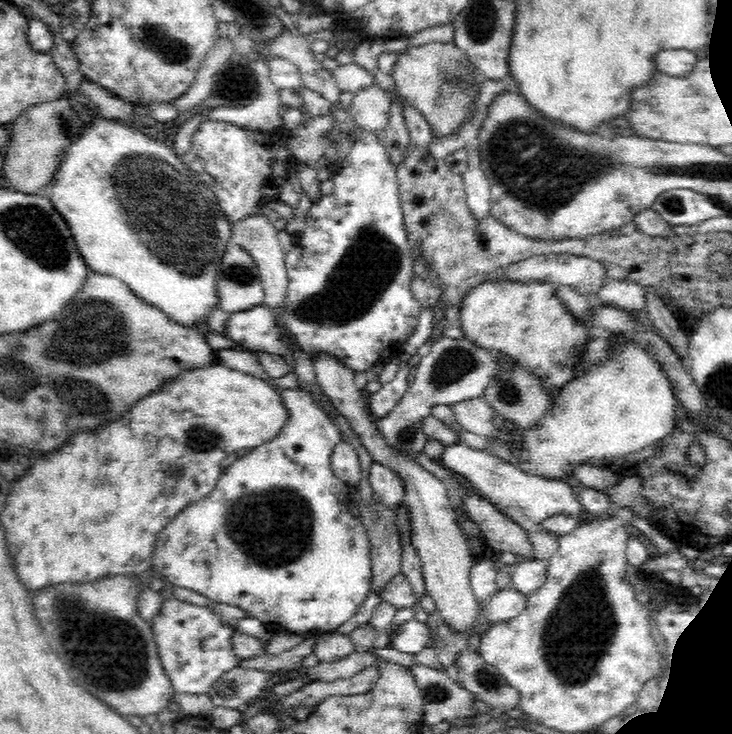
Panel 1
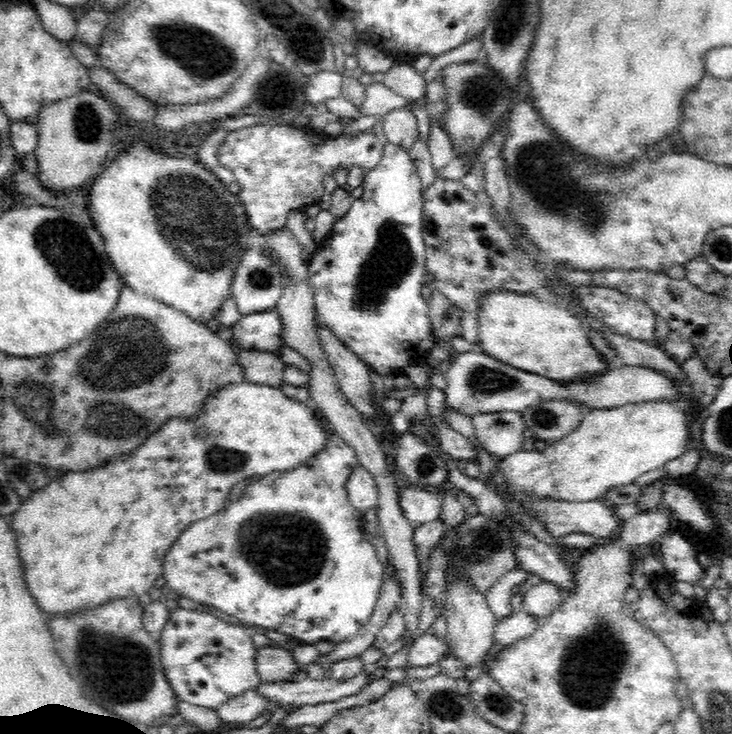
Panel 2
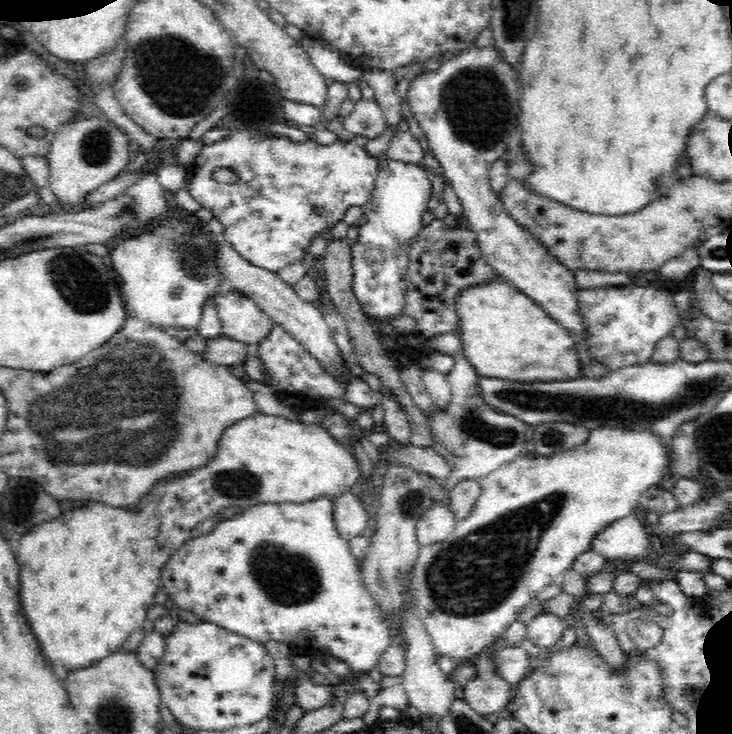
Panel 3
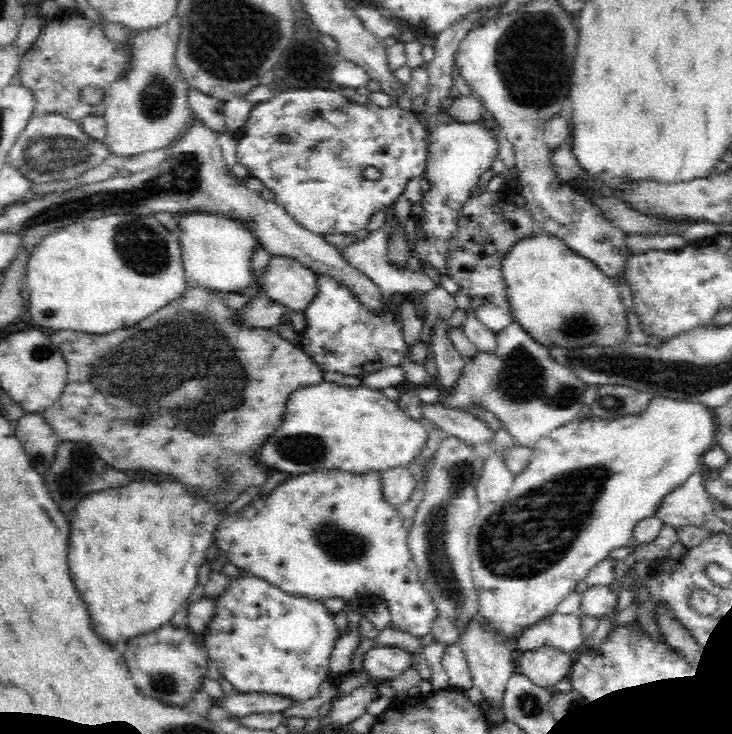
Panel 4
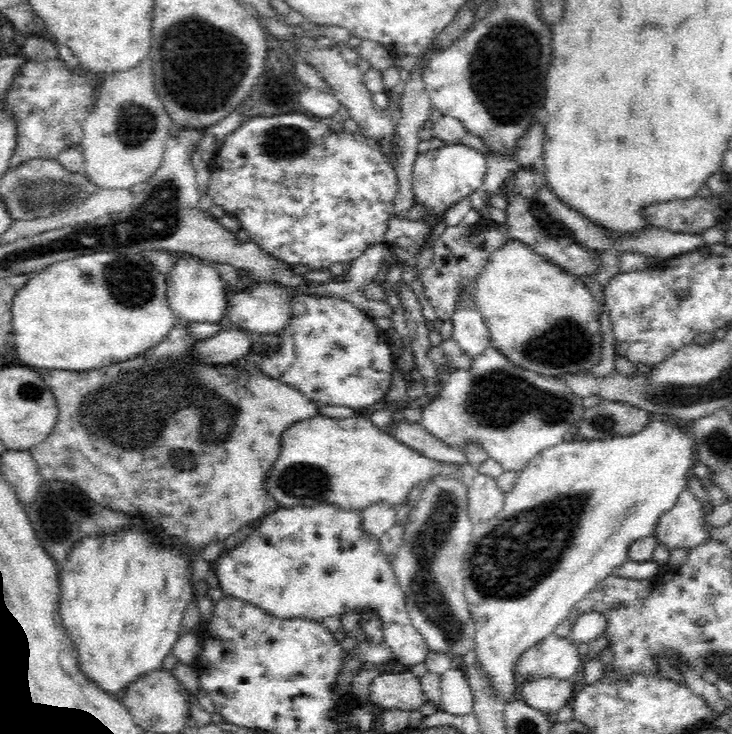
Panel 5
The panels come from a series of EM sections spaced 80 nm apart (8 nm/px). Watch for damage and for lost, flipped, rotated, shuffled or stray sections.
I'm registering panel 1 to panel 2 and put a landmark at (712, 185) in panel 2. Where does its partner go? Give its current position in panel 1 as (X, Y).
(672, 160)

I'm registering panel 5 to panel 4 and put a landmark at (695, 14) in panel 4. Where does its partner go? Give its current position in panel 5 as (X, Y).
(665, 30)

